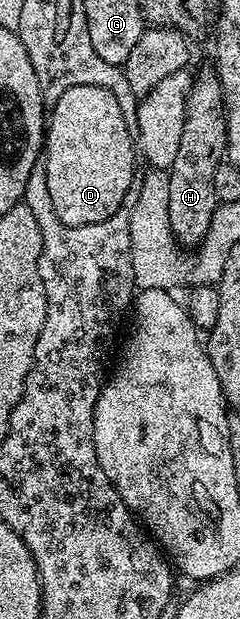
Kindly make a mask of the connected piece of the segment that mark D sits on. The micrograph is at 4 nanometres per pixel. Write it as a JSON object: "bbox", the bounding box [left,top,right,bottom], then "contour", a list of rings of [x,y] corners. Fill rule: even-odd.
{"bbox":[42,84,136,226],"contour":[[[77,84],[76,87],[70,87],[64,91],[64,94],[60,95],[60,99],[51,106],[44,135],[44,158],[42,164],[45,167],[45,174],[48,180],[48,195],[51,196],[52,207],[56,210],[57,218],[60,219],[65,226],[92,226],[96,223],[102,223],[106,219],[111,218],[119,209],[120,203],[124,201],[128,187],[131,186],[131,181],[136,175],[136,169],[134,169],[136,143],[131,126],[129,129],[127,121],[129,121],[127,114],[120,110],[119,101],[114,95],[106,88],[96,87],[90,84]]]}

